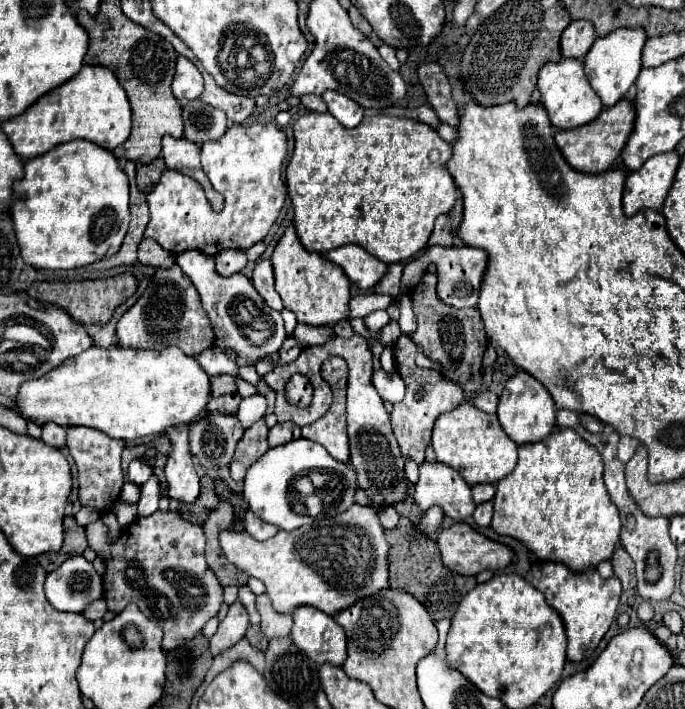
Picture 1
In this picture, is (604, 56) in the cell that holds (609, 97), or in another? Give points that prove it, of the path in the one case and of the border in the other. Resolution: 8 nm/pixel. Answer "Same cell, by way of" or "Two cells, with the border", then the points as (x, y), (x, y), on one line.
Same cell, by way of (603, 77)

